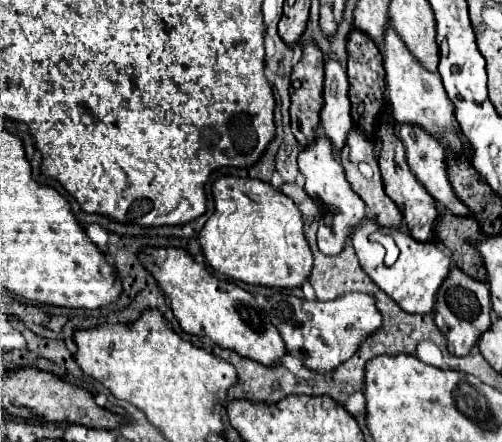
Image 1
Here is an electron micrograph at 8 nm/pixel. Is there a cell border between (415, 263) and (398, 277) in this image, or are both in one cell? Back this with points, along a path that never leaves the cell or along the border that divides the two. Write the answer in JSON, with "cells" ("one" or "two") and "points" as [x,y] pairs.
{"cells":"one","points":[[399,268]]}

